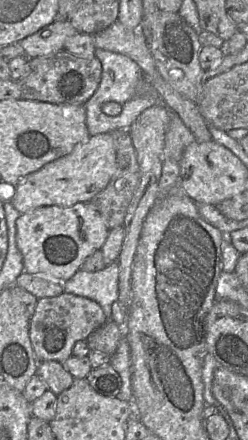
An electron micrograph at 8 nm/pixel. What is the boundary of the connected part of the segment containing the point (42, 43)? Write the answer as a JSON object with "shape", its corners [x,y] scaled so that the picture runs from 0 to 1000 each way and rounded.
{"shape":[[[226,43],[77,95],[113,134],[206,125],[258,111],[262,95],[315,70],[274,43]]]}

